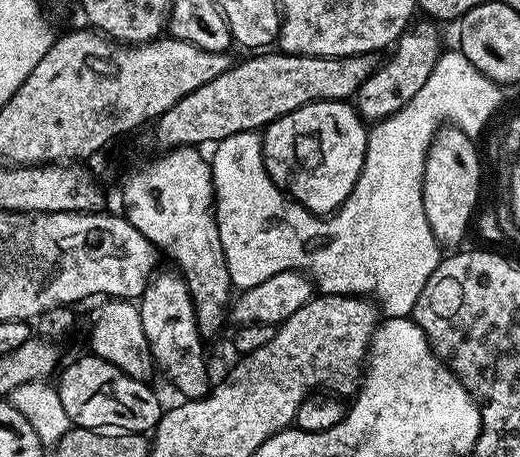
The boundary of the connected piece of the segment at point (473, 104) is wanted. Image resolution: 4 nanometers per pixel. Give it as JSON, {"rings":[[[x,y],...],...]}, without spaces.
{"rings":[[[441,52],[430,79],[426,79],[418,95],[414,95],[402,111],[375,122],[374,127],[369,128],[366,159],[358,183],[354,183],[354,191],[340,208],[327,215],[317,215],[305,209],[272,182],[266,171],[264,142],[259,132],[239,133],[222,139],[211,150],[210,164],[216,192],[218,235],[222,239],[222,251],[226,255],[226,267],[233,286],[243,291],[258,287],[262,279],[270,279],[270,275],[278,275],[278,271],[299,269],[307,272],[321,294],[366,297],[375,301],[388,317],[412,317],[418,295],[422,295],[422,287],[426,287],[426,279],[434,275],[442,260],[442,246],[430,231],[430,223],[426,223],[422,203],[428,148],[445,123],[451,123],[469,135],[482,132],[484,124],[495,115],[500,105],[500,93],[501,86],[478,71],[464,53]]]}

